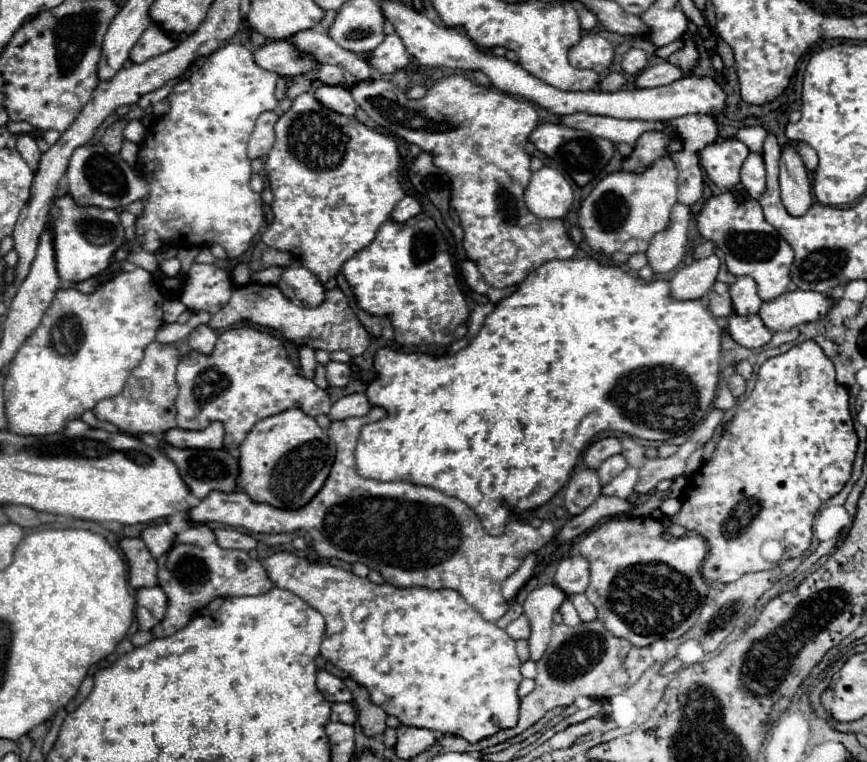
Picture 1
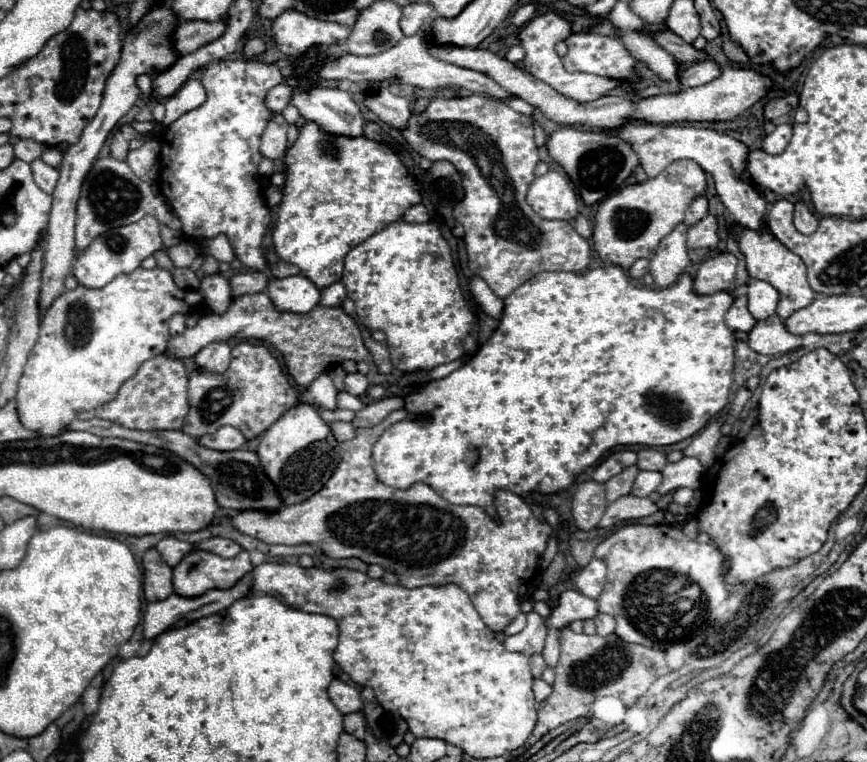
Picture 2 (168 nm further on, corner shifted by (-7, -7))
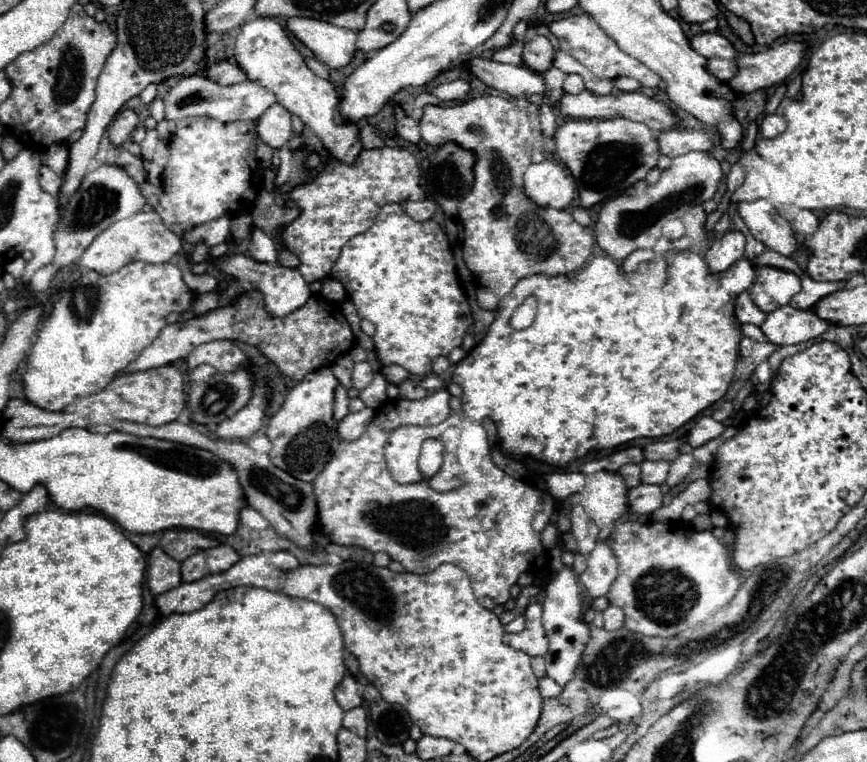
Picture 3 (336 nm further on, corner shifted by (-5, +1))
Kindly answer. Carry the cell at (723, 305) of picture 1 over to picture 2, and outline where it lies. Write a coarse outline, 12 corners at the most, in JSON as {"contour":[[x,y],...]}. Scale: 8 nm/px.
{"contour":[[734,294],[724,316],[726,326],[750,332],[756,324],[746,308],[746,296]]}

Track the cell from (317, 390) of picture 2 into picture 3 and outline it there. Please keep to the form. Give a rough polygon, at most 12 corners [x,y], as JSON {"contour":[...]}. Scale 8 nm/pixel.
{"contour":[[336,388],[334,418],[342,420],[348,414],[348,392]]}

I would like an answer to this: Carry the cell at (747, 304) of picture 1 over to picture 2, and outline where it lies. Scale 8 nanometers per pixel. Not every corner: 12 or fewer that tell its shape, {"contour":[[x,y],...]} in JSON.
{"contour":[[762,280],[748,282],[748,310],[756,320],[774,314],[778,292]]}

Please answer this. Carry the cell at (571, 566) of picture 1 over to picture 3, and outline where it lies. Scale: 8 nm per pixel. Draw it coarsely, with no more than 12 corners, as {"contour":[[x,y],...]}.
{"contour":[[598,542],[580,574],[592,598],[606,596],[616,580],[616,556]]}

